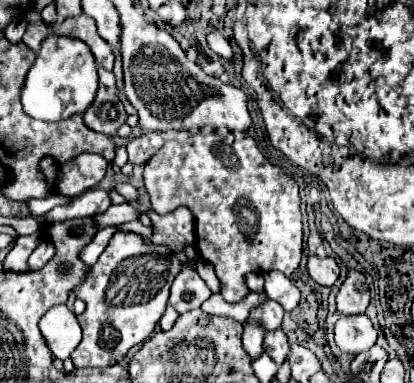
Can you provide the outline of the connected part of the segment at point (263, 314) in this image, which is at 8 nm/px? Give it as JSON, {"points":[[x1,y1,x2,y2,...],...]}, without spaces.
{"points":[[266,302,262,308,254,308,252,310,248,322,258,320,258,322,264,324,266,330,272,330,272,328,280,328,282,316,284,316,284,310,276,302]]}

